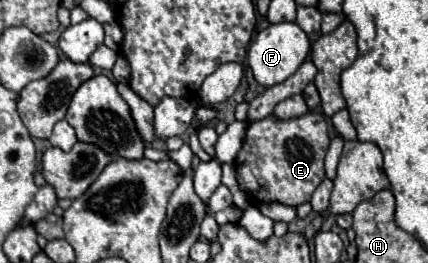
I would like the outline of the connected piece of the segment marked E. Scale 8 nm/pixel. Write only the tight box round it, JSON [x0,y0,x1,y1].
[234,112,328,206]

